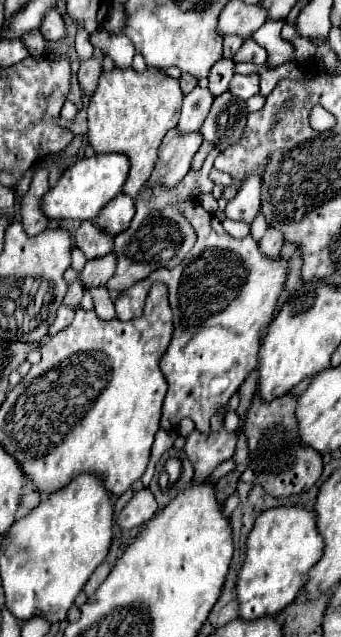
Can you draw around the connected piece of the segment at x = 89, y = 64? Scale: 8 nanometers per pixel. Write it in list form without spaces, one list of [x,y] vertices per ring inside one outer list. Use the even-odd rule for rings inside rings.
[[[91,58],[91,60],[81,64],[77,78],[79,78],[79,84],[83,86],[85,92],[95,92],[97,80],[99,80],[99,74],[101,74],[101,62],[103,62],[103,58],[99,58],[99,60]]]

